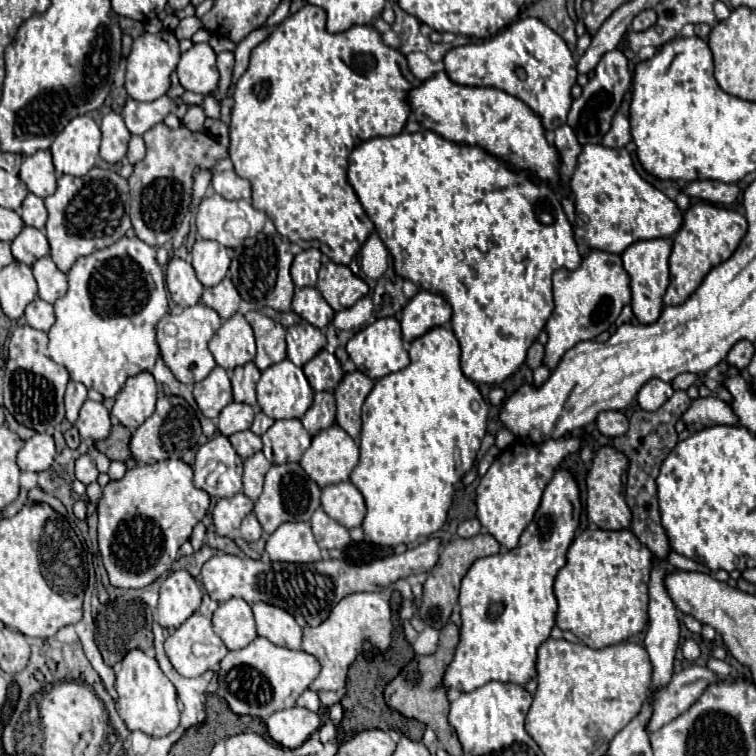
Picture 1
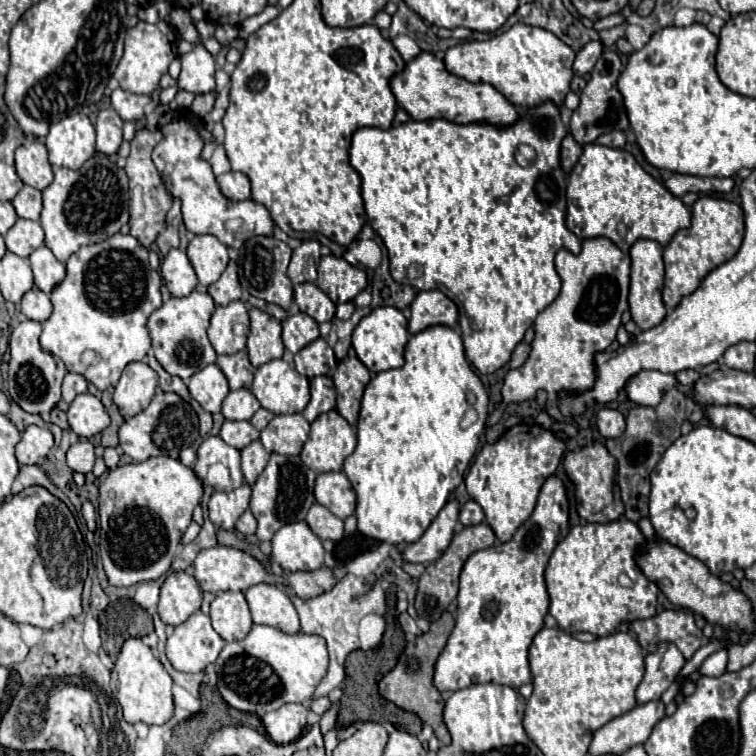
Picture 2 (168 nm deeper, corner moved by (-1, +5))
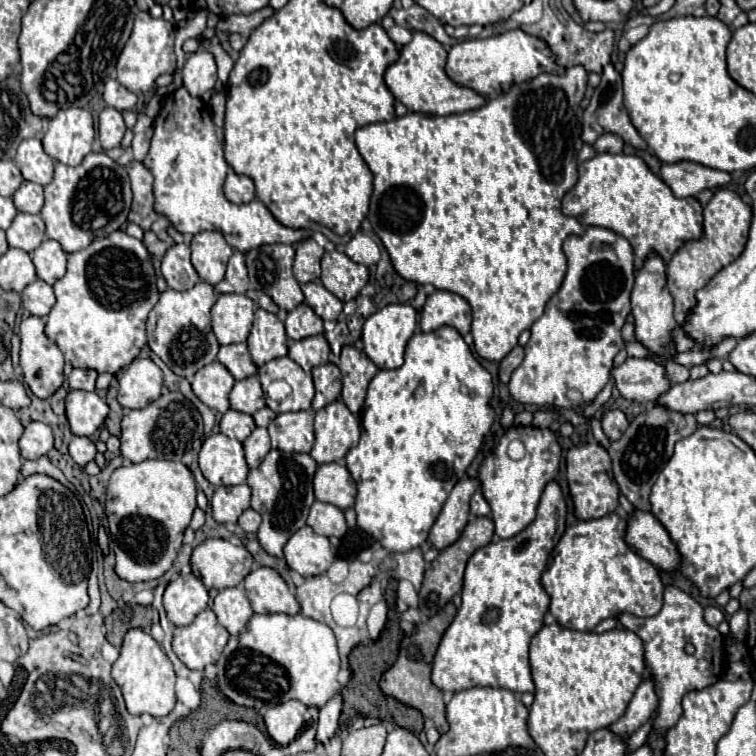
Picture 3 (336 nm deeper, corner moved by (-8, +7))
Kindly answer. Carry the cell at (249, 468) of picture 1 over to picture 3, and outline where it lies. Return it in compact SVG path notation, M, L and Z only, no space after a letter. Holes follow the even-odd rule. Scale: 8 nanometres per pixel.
M262 427L254 429L252 435L242 445L244 445L244 455L246 455L246 461L248 461L248 467L256 469L264 461L264 457L268 455L268 451L270 451L268 431L262 429Z

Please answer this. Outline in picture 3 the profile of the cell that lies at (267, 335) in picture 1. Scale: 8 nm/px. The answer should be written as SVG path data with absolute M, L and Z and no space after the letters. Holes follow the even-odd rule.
M256 309L254 327L248 337L248 349L258 367L264 363L288 355L288 337L284 331L284 323L264 309Z

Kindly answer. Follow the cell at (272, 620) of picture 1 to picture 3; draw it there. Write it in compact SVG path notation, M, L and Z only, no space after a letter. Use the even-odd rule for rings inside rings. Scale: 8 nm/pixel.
M270 567L252 569L244 579L244 587L254 613L300 613L298 599L290 593L284 579Z

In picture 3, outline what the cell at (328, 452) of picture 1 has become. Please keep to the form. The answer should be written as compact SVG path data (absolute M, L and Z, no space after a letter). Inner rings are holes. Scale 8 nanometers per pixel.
M342 399L320 409L314 417L316 441L310 451L310 457L322 463L342 461L346 453L358 445L360 439L360 421L354 417Z

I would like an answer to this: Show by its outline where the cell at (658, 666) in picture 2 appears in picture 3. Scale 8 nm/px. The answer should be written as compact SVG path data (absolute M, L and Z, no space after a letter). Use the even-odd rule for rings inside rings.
M646 675L644 681L638 685L624 717L620 717L614 725L608 729L614 733L634 733L640 725L648 721L652 711L658 707L658 693L656 693L656 681L652 675Z

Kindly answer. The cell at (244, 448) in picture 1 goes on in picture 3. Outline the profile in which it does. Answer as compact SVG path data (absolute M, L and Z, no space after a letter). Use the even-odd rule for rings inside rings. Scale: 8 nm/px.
M234 409L226 411L220 421L220 431L224 435L228 435L230 439L238 439L238 441L244 441L254 429L256 429L254 419L246 413L238 413Z

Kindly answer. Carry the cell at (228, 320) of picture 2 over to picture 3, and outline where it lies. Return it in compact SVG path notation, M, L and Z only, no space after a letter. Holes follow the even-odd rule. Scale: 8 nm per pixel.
M220 295L212 307L212 329L220 345L244 343L252 329L256 303L246 295Z

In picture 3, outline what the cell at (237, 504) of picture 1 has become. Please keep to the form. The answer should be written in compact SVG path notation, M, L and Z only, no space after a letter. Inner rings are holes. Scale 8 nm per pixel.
M218 487L212 497L212 515L218 523L236 523L238 517L250 507L250 487Z

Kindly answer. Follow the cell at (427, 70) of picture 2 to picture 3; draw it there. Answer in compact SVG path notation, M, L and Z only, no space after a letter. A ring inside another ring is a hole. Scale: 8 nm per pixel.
M412 33L412 41L402 47L400 59L386 69L384 81L392 95L408 107L408 111L430 113L430 115L452 115L486 105L486 97L474 89L454 83L446 71L446 49L426 33Z

